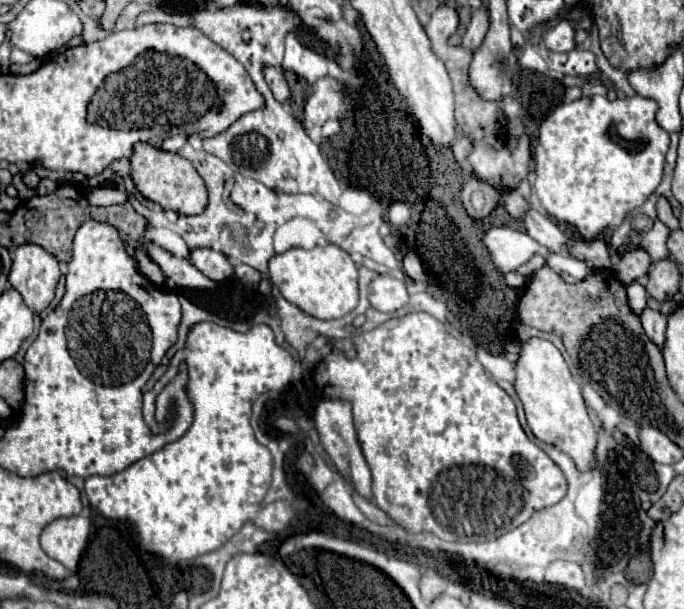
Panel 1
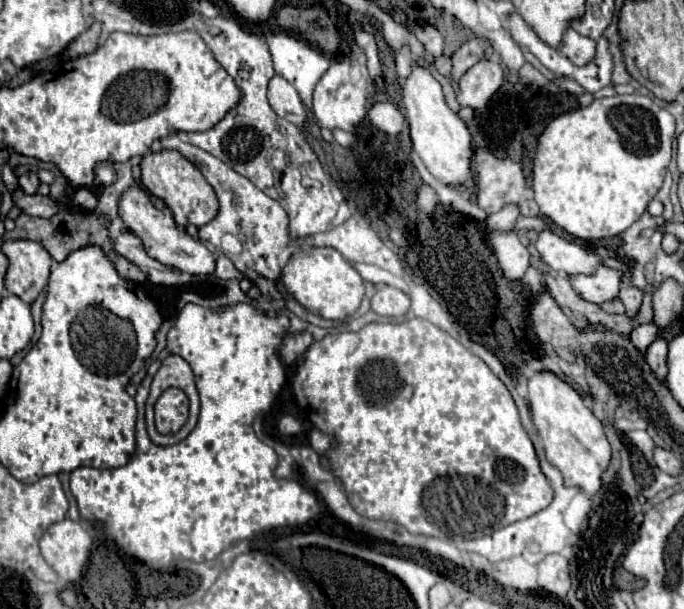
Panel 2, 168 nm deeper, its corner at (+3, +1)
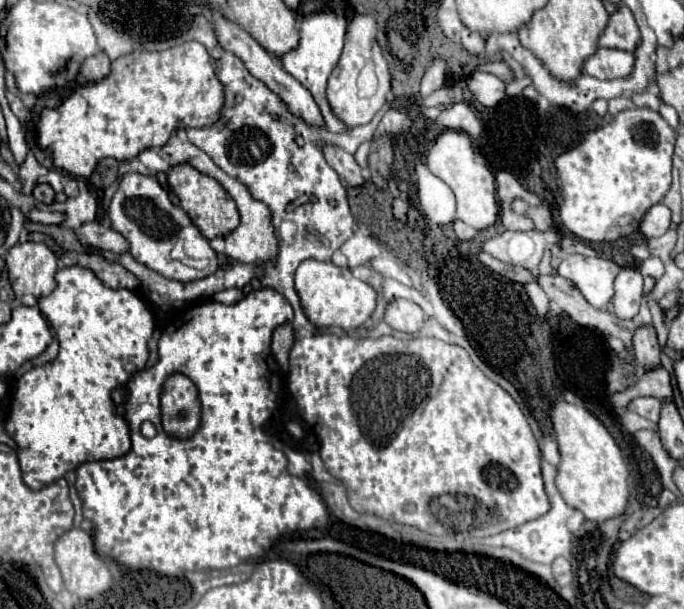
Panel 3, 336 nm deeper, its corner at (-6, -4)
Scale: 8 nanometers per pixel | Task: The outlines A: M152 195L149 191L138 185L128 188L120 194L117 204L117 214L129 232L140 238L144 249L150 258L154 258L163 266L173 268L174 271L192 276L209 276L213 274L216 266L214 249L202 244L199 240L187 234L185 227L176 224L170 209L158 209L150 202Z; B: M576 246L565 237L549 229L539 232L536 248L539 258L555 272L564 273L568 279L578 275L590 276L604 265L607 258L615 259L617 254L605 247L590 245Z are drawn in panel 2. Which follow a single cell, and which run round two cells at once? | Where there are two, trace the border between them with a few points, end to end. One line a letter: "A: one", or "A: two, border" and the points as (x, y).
A: one
B: one

